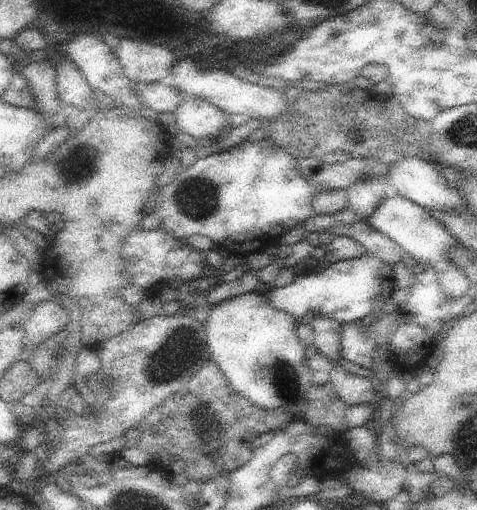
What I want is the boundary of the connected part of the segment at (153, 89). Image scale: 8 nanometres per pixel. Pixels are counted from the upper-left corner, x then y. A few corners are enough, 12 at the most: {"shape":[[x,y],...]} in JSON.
{"shape":[[170,82],[133,84],[145,108],[174,113],[185,97]]}

